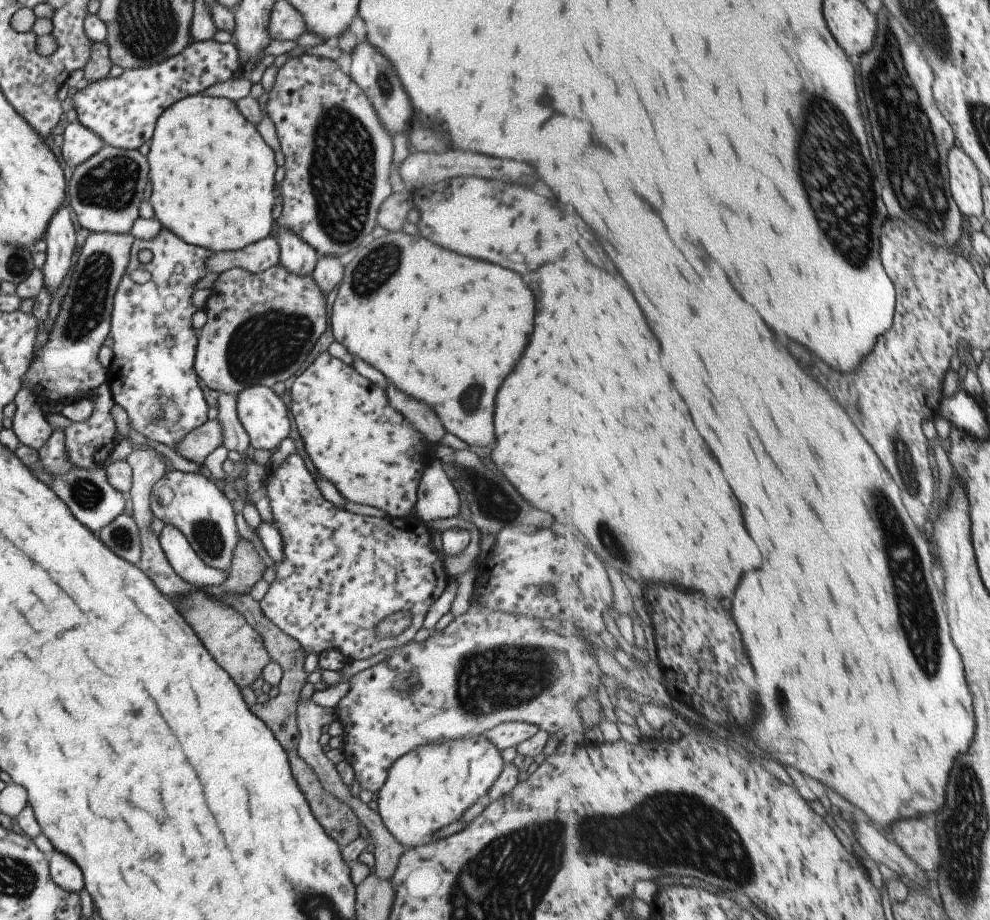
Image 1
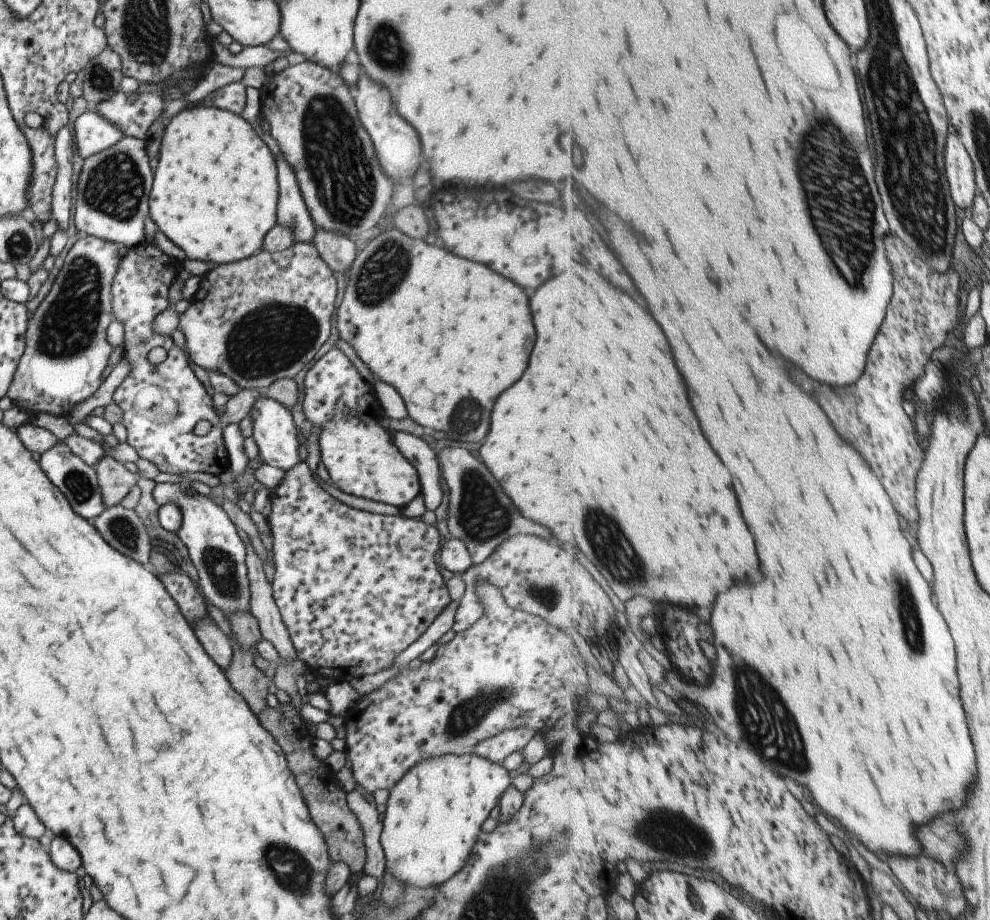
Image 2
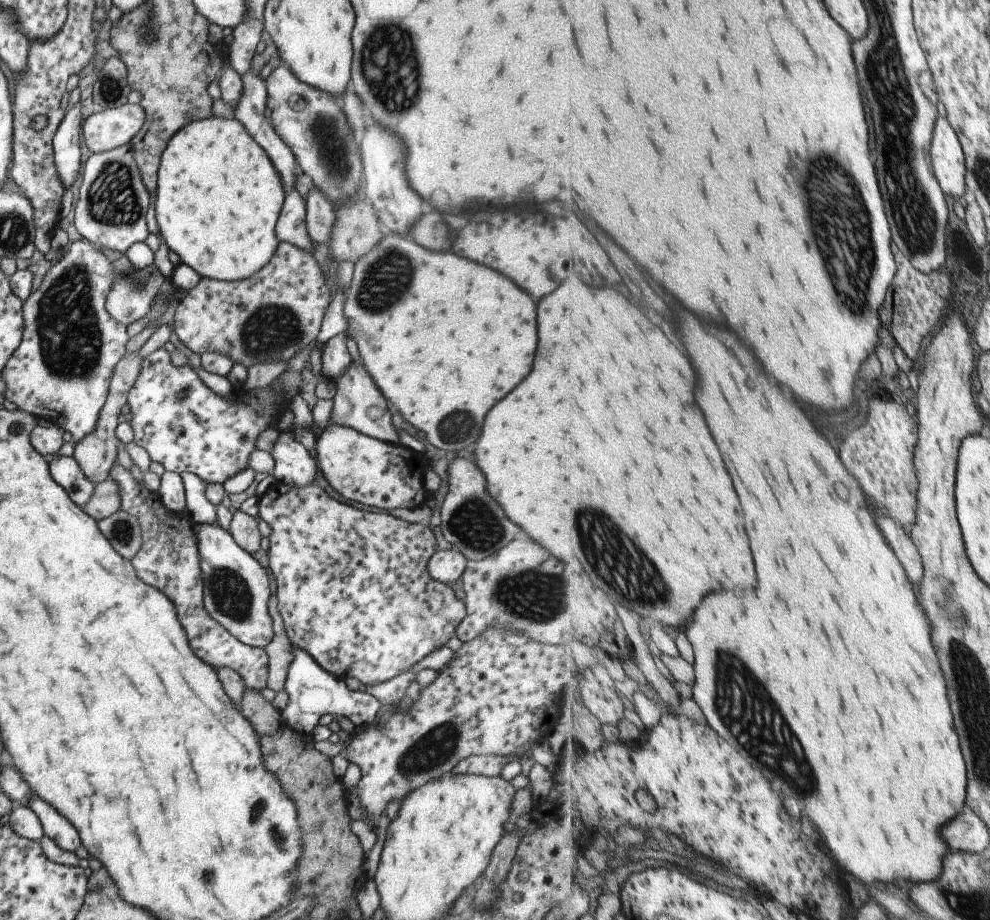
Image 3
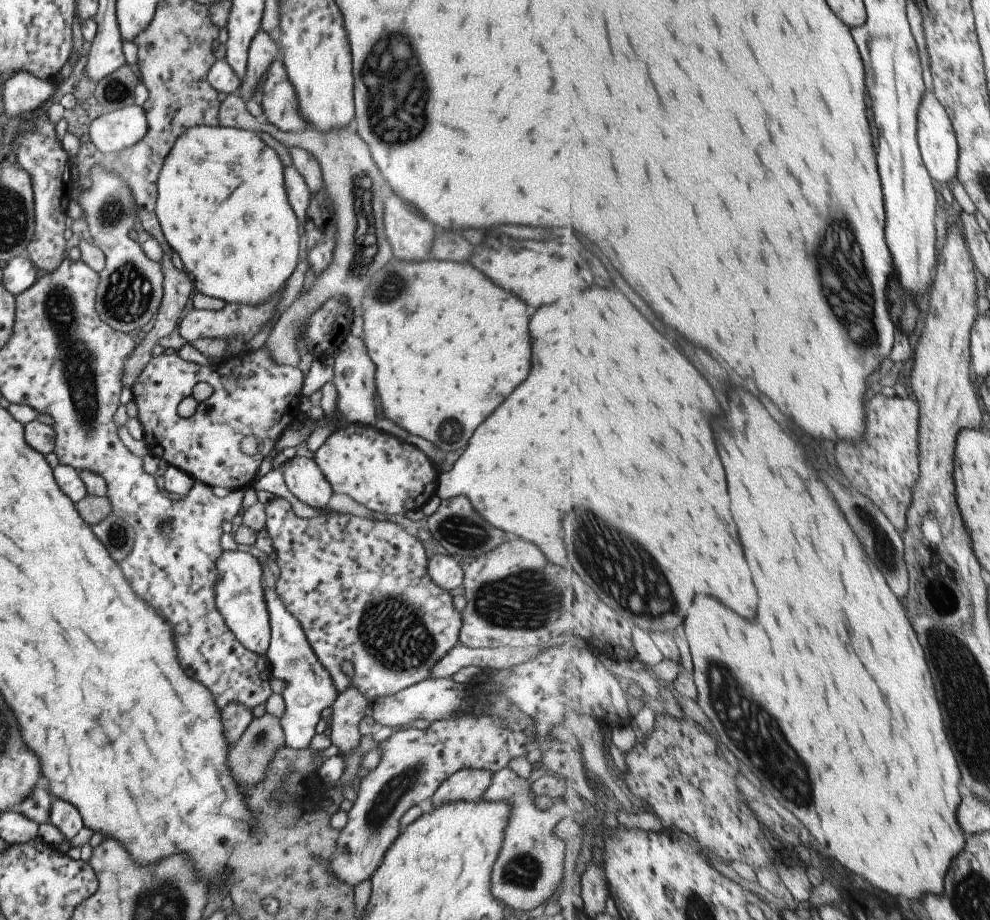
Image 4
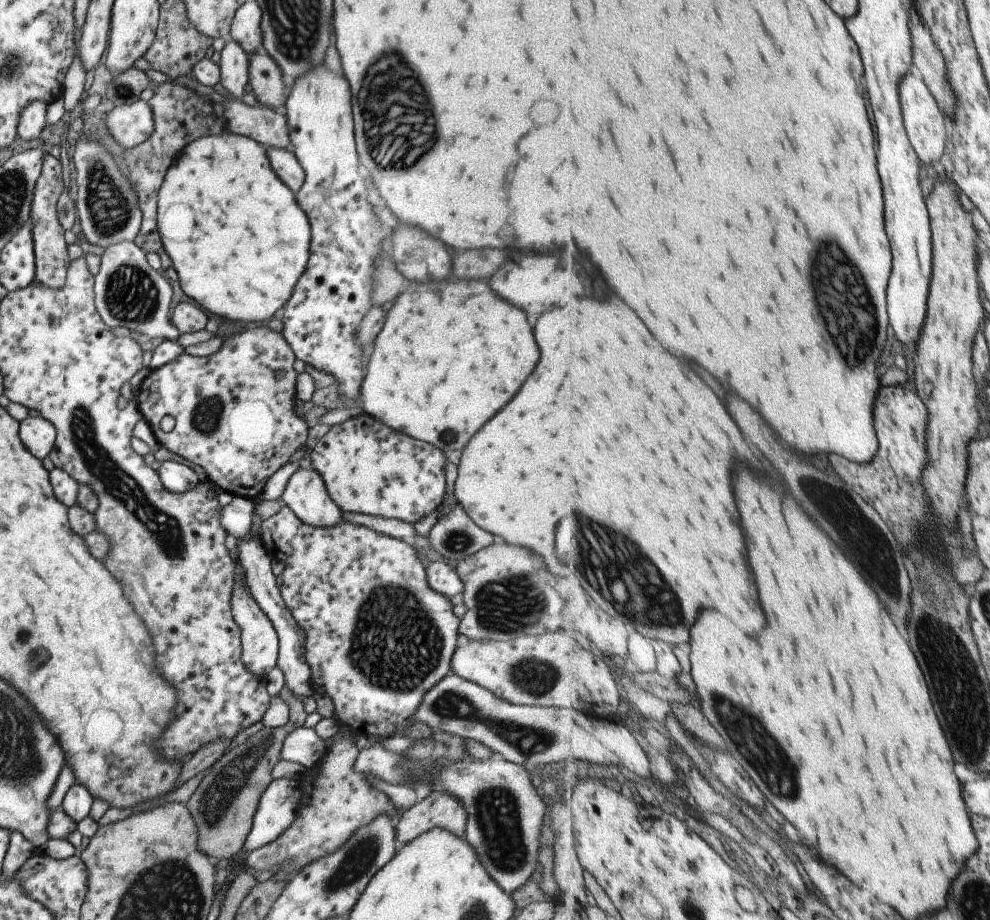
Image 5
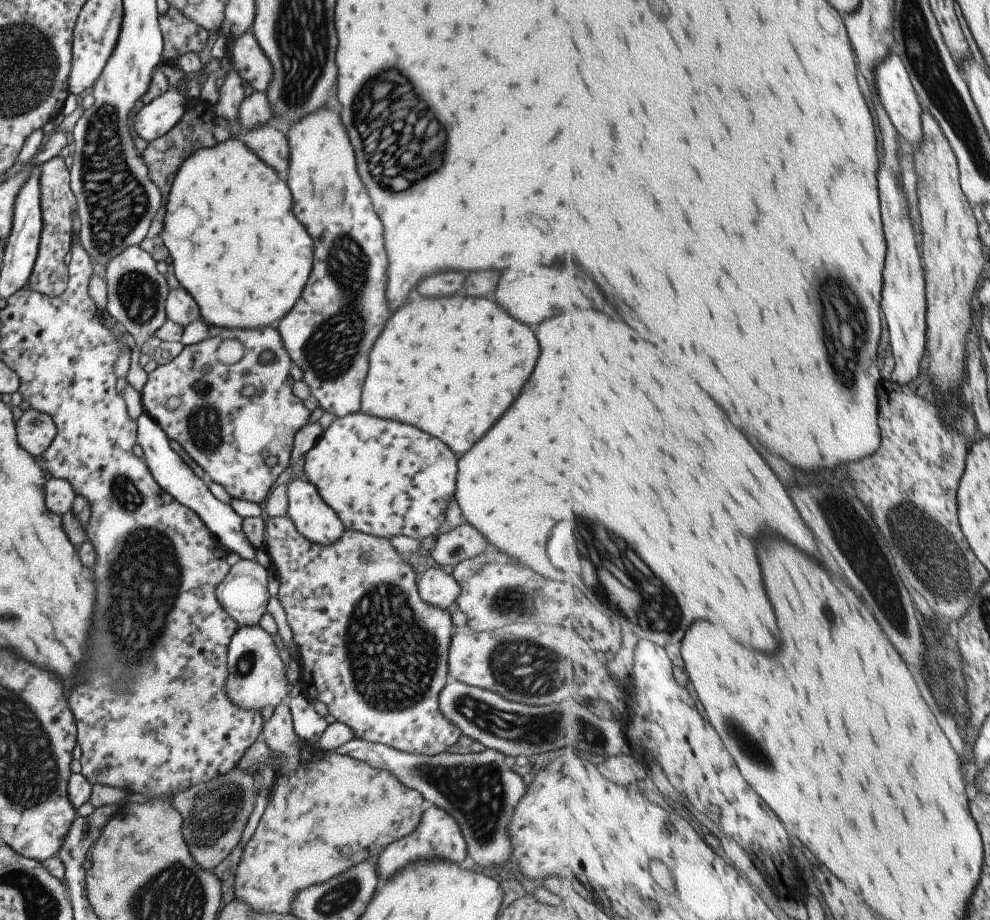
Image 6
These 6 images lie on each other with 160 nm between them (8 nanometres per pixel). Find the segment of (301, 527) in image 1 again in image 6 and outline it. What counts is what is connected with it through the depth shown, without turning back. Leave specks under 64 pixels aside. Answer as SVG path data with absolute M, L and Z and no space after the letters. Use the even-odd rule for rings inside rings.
M287 515L268 517L265 520L264 530L265 537L263 537L262 546L267 551L270 564L273 564L273 570L278 580L276 598L284 610L286 621L297 646L300 662L297 684L306 698L312 703L323 703L327 707L327 712L336 721L345 724L355 739L383 743L398 751L425 755L426 757L443 752L443 750L447 750L449 746L454 744L459 738L460 730L438 711L439 691L449 679L446 661L447 651L455 628L451 625L451 619L449 618L451 610L437 608L425 602L419 596L414 573L409 567L407 557L397 553L386 538L371 536L369 533L357 532L351 529L344 529L341 536L327 546L317 545L302 537L302 534L299 534L299 531L293 526Z

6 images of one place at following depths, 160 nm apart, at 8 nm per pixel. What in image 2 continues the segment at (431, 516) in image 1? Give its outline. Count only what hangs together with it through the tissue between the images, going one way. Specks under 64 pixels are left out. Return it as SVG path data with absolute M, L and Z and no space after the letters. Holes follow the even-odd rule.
M390 432L393 444L416 470L426 510L435 510L443 498L439 485L439 464L435 452L424 440L402 432Z

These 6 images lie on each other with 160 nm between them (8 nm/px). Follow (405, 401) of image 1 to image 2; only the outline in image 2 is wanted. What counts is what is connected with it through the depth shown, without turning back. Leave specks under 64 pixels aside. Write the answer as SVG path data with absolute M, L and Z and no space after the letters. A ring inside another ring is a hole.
M446 446L436 451L441 475L449 490L448 532L452 538L462 538L473 565L483 562L499 546L501 542L518 534L535 534L539 538L552 538L545 526L537 526L535 522L525 520L519 512L515 514L515 506L509 504L509 498L503 494L489 469L474 458L469 451L459 446Z

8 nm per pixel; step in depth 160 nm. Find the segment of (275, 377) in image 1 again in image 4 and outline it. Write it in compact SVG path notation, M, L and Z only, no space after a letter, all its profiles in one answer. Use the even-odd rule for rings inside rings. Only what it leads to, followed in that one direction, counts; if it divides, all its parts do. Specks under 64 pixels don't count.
M281 288L273 298L269 298L267 302L263 302L261 306L243 306L234 304L225 304L223 308L218 311L211 310L196 310L194 307L191 312L188 312L185 316L181 316L178 320L179 336L186 340L187 343L193 343L201 338L221 338L226 341L227 338L236 338L245 340L247 343L254 334L257 334L261 330L261 326L265 326L267 322L271 322L271 318L275 316L275 310L277 310L277 302L281 296L281 292L284 288Z

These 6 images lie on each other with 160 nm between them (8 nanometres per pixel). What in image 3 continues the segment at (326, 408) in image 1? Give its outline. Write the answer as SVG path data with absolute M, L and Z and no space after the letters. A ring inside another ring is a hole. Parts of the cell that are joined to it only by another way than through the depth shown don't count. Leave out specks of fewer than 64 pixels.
M345 332L338 333L326 341L320 356L321 369L319 377L335 382L335 380L348 368L352 362L345 343ZM327 425L314 446L314 452L321 474L345 500L379 510L417 508L427 502L429 494L422 479L425 469L423 453L401 444L378 441L354 428L341 425Z

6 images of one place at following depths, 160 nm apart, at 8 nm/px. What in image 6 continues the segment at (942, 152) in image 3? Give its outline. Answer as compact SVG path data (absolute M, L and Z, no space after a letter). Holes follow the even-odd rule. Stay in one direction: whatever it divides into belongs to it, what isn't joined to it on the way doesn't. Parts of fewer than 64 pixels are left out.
M897 53L892 54L881 63L876 70L876 83L880 94L880 99L888 110L893 124L902 136L912 144L922 145L924 143L923 112L925 108L917 94L913 84L911 73L907 69L904 59Z

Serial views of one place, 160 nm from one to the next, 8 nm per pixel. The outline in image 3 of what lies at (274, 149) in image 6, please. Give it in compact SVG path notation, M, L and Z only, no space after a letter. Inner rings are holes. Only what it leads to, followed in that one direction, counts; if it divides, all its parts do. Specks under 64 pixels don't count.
M293 188L284 196L278 214L274 234L279 241L298 246L301 250L313 252L310 236L306 231L304 202Z

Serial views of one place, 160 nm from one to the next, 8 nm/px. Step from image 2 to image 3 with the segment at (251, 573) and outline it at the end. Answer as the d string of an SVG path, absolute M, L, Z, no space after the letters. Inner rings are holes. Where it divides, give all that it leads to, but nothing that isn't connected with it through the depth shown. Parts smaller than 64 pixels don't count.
M236 507L231 515L228 533L237 543L237 546L240 546L251 556L260 558L259 542L261 542L262 536L257 531L257 521L259 521L259 518L254 520Z

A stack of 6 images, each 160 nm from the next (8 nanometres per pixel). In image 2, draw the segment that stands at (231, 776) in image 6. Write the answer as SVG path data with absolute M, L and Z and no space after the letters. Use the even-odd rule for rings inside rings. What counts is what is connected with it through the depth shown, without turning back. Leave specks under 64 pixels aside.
M234 610L224 614L225 622L229 624L229 632L231 633L230 644L232 646L232 655L229 664L225 667L225 676L229 680L229 684L236 690L247 703L247 706L256 715L260 710L265 708L265 695L267 687L271 683L266 677L267 672L259 671L253 665L253 658L258 654L256 644L262 639L257 619L250 611Z

